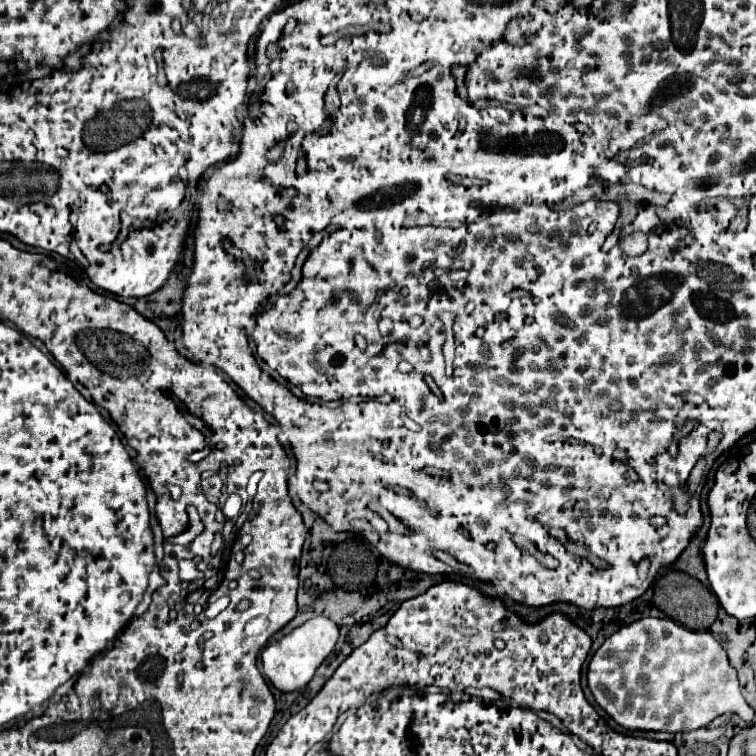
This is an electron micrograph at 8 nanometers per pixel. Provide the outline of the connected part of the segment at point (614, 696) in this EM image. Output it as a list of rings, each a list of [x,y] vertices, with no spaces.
[[[640,618],[612,634],[592,656],[588,666],[588,686],[596,702],[624,728],[688,732],[706,726],[720,714],[750,710],[738,686],[736,670],[730,666],[724,648],[710,632],[696,632],[670,618]]]

